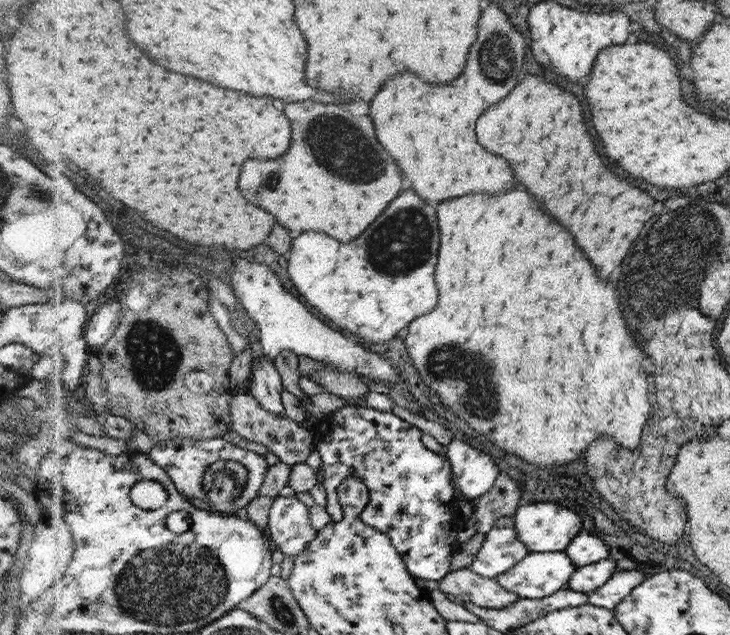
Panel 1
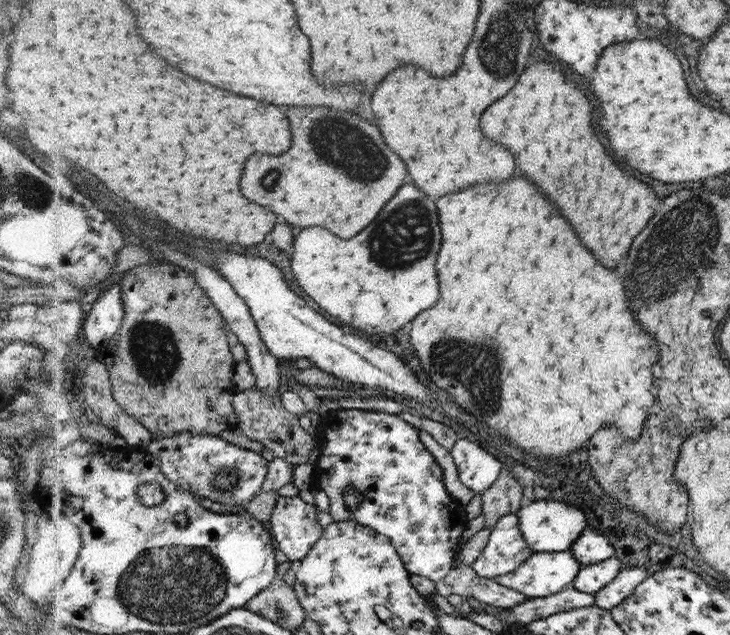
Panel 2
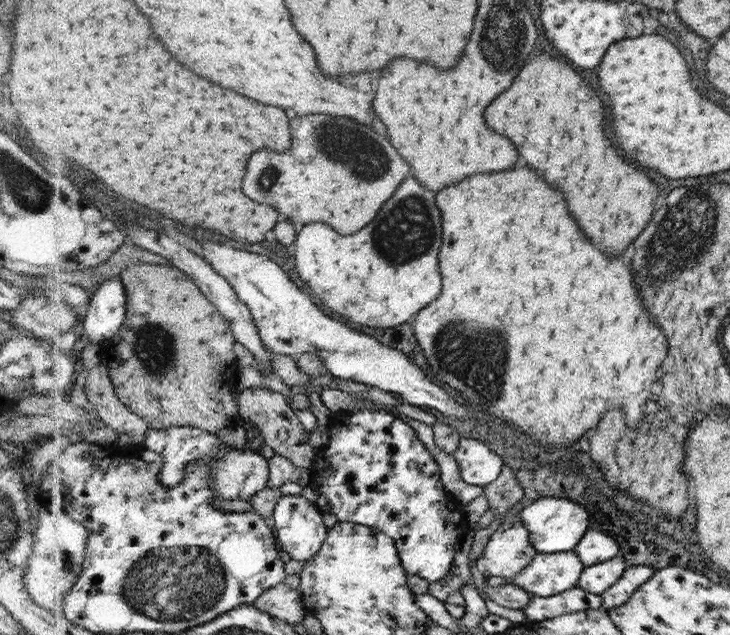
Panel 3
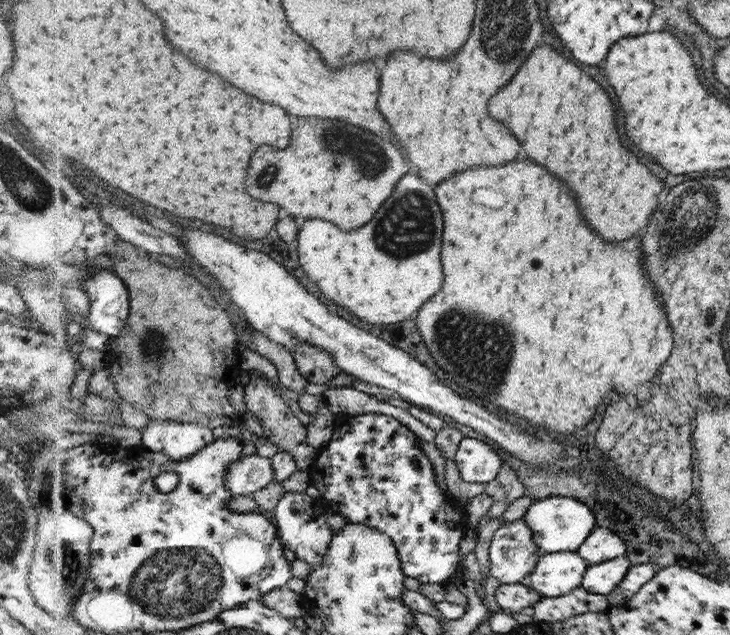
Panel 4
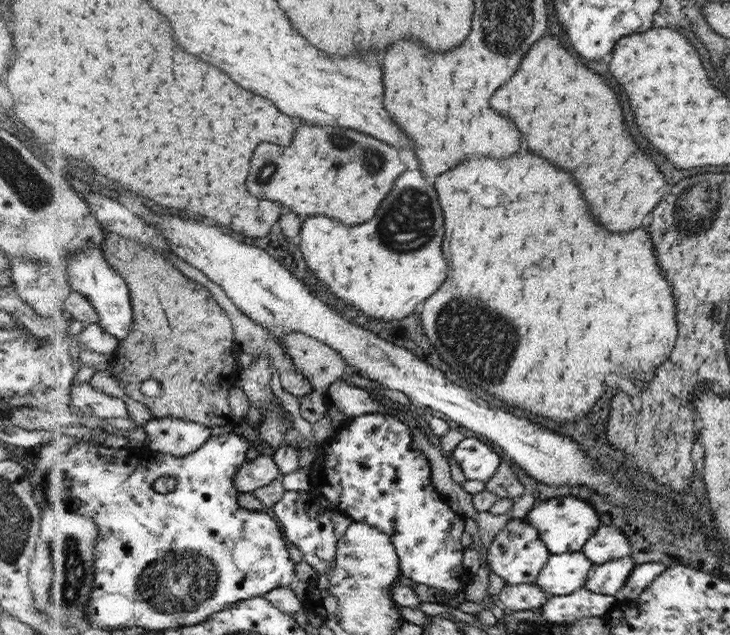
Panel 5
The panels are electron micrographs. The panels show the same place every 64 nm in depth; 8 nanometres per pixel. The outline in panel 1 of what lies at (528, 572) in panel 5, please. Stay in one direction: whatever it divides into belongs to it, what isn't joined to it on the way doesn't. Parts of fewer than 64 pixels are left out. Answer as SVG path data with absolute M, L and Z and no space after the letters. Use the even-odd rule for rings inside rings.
M513 516L503 517L486 533L469 569L480 576L496 578L518 564L528 553L526 545L518 540Z

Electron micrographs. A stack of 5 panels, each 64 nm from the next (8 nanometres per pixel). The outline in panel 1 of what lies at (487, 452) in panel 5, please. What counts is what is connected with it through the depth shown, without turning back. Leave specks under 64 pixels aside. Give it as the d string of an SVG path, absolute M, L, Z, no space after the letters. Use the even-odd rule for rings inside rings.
M456 438L445 448L447 460L452 467L453 482L465 498L472 501L486 495L494 486L494 480L498 476L496 462L488 454Z

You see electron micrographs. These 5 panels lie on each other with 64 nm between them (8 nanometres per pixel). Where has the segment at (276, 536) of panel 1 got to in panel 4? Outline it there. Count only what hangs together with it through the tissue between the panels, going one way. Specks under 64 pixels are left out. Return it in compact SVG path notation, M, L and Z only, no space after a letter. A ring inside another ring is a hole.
M305 492L287 493L287 495L279 502L274 512L277 520L279 534L286 544L286 547L296 552L296 556L300 560L305 560L308 564L320 564L324 555L329 550L329 544L332 543L334 530L322 515L322 510L314 507L315 499L312 499Z

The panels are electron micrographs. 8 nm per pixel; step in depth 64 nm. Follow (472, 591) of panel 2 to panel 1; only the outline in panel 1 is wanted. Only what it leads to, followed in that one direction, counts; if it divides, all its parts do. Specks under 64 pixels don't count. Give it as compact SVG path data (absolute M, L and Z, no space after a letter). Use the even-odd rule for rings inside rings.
M468 567L445 576L439 581L439 590L482 608L506 608L519 599L516 593L502 588L496 578L480 576Z

